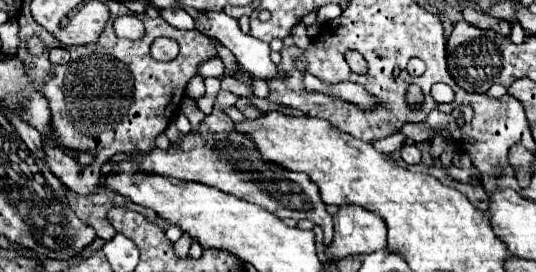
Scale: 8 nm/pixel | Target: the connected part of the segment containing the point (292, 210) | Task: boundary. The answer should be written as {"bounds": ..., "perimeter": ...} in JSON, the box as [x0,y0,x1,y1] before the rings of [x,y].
{"bounds":[132,91,332,245],"perimeter":[[[220,91],[214,103],[212,115],[208,115],[202,125],[200,133],[188,133],[184,135],[184,143],[172,145],[168,151],[154,149],[150,153],[134,153],[132,157],[138,161],[142,171],[154,173],[154,175],[166,175],[176,177],[184,181],[196,181],[210,187],[216,187],[220,191],[226,191],[228,195],[234,195],[238,199],[244,199],[248,203],[262,205],[266,211],[274,213],[276,217],[292,217],[296,221],[310,219],[312,223],[320,225],[324,231],[324,245],[330,245],[332,241],[332,217],[326,211],[324,201],[320,199],[318,187],[304,175],[286,171],[274,163],[266,163],[260,159],[258,149],[254,141],[248,135],[240,135],[234,131],[232,119],[224,113],[222,107],[230,107],[236,103],[236,95],[230,91]]]}

